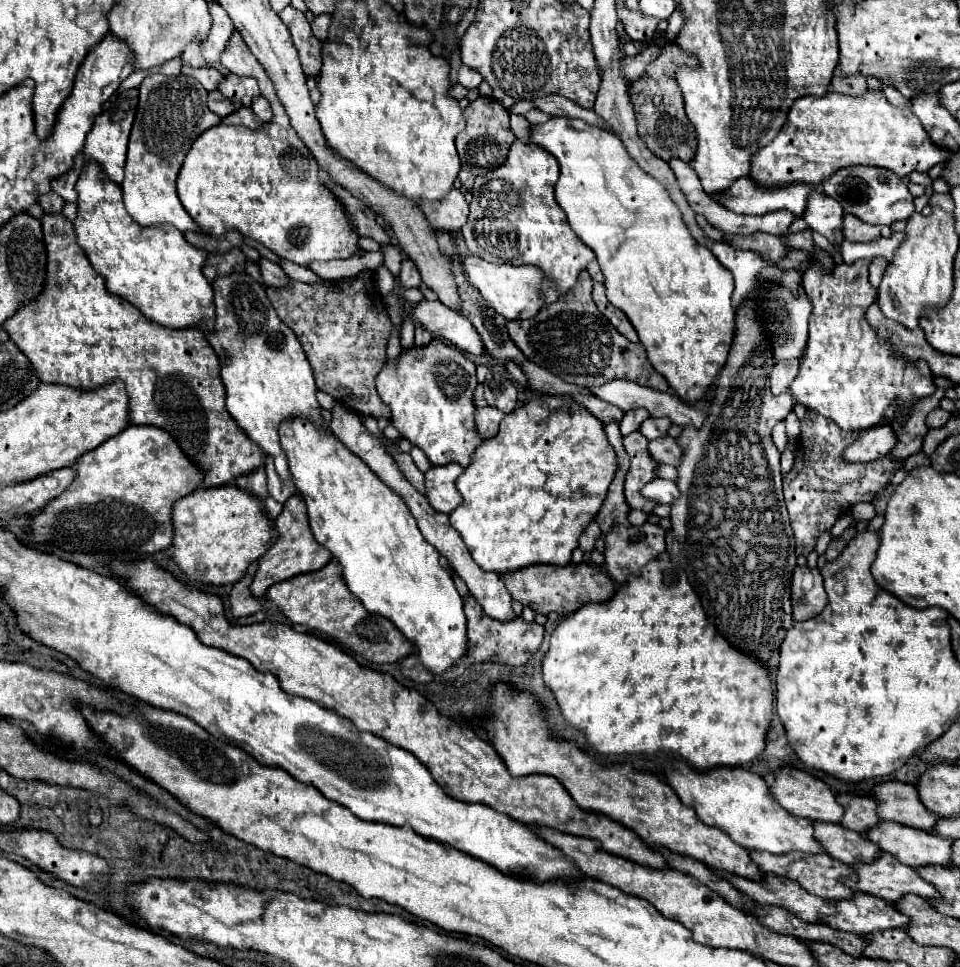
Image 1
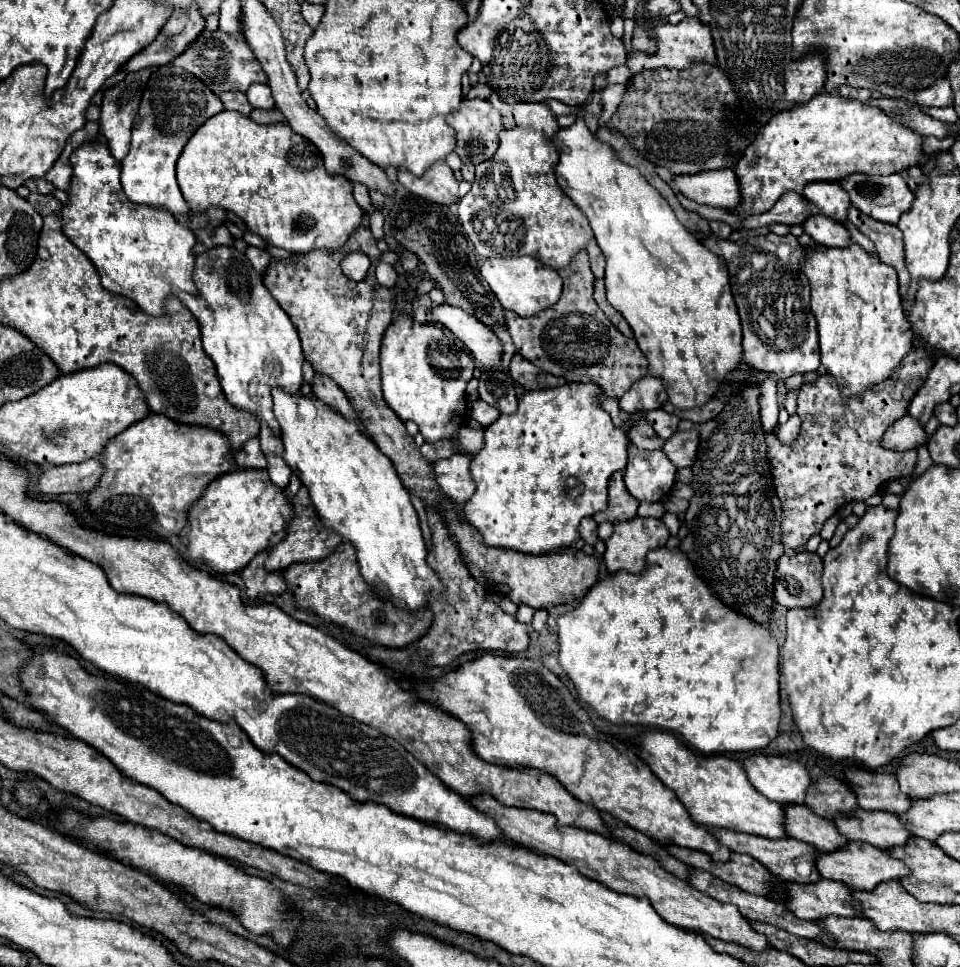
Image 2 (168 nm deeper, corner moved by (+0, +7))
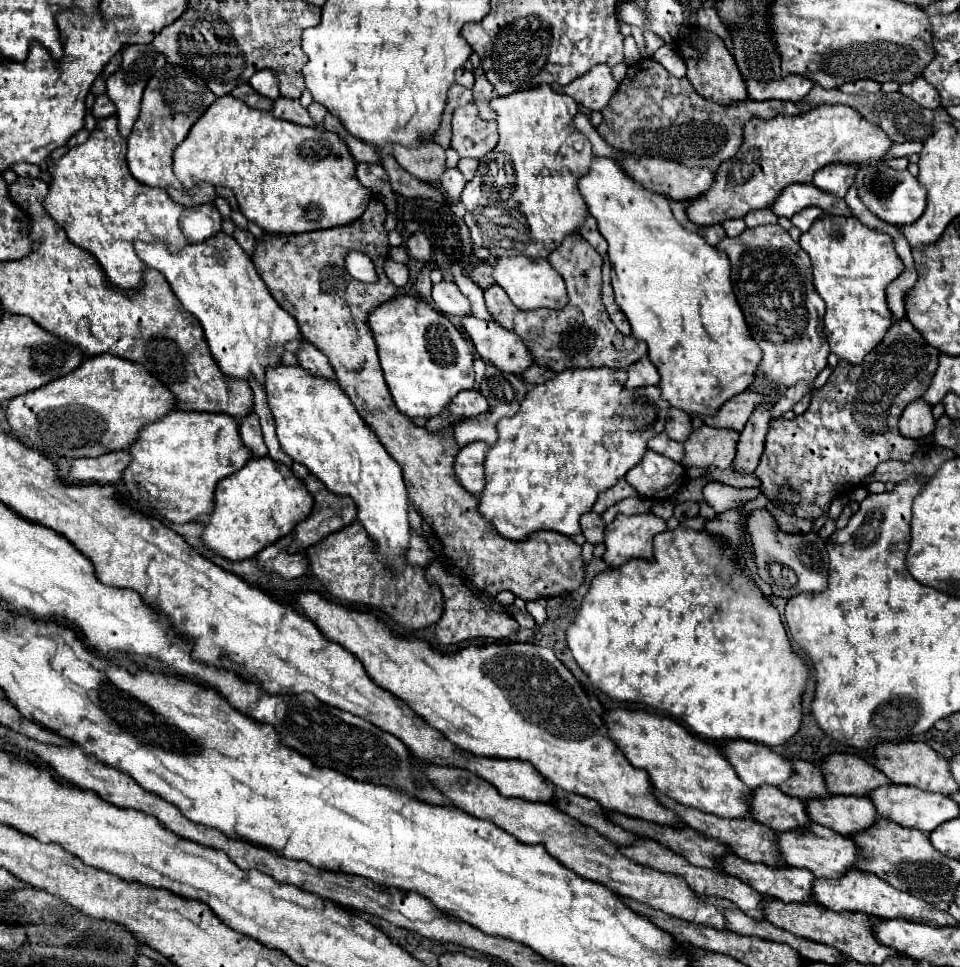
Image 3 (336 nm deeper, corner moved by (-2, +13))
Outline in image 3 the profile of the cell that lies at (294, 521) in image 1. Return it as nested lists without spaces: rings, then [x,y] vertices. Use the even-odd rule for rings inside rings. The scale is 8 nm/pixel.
[[[308,476],[304,480],[306,488],[314,496],[314,510],[310,516],[296,526],[294,542],[288,548],[288,552],[306,552],[312,544],[320,542],[332,532],[338,532],[340,528],[352,524],[356,520],[356,508],[350,496],[334,496],[326,490],[326,486],[316,478]]]

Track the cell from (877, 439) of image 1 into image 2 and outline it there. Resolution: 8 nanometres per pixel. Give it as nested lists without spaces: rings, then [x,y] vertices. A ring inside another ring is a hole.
[[[904,416],[900,420],[896,420],[882,438],[882,446],[890,448],[890,450],[910,450],[910,448],[918,448],[920,444],[924,444],[926,432],[920,426],[918,420],[914,420],[912,416]]]

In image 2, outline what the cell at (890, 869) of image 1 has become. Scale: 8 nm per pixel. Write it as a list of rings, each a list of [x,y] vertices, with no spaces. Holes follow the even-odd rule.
[[[850,842],[844,850],[824,852],[816,860],[816,864],[818,864],[818,872],[822,874],[822,878],[844,882],[846,886],[850,886],[854,890],[874,890],[880,882],[902,880],[910,874],[908,866],[904,862],[900,862],[900,860],[892,858],[888,852],[884,852],[872,844],[864,844],[864,842]]]

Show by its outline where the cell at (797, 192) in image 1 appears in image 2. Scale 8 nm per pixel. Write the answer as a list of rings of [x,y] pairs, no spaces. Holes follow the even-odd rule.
[[[720,168],[692,176],[676,176],[670,186],[674,192],[682,192],[698,204],[732,210],[742,202],[740,184],[732,168]]]

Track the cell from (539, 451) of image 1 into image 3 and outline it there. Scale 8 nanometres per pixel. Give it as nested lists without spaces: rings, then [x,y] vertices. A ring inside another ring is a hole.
[[[570,368],[566,372],[560,372],[556,374],[552,380],[544,382],[544,384],[538,384],[534,390],[530,390],[518,410],[516,416],[512,418],[502,418],[498,422],[498,440],[496,444],[490,448],[488,456],[486,456],[486,478],[488,478],[488,484],[482,492],[482,498],[480,498],[480,512],[482,516],[492,522],[496,526],[496,530],[508,538],[508,540],[524,540],[528,534],[536,532],[536,530],[554,530],[554,532],[560,532],[560,534],[566,534],[566,536],[574,536],[580,532],[580,526],[578,526],[578,520],[584,512],[590,512],[594,502],[596,502],[596,496],[602,492],[602,490],[608,490],[610,486],[614,486],[630,468],[634,468],[644,452],[648,450],[648,438],[654,438],[658,436],[660,432],[664,432],[664,424],[666,424],[666,418],[668,418],[668,410],[670,410],[670,404],[664,402],[660,398],[660,388],[658,386],[646,386],[646,388],[636,388],[636,390],[626,390],[624,388],[624,382],[626,382],[626,372],[610,372],[610,368]]]

